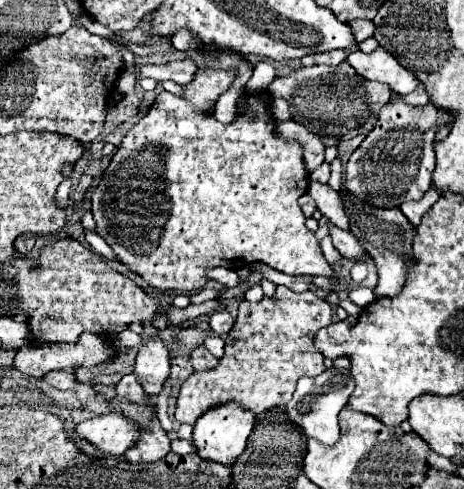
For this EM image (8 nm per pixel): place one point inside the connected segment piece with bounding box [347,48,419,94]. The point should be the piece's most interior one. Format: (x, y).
(379, 65)

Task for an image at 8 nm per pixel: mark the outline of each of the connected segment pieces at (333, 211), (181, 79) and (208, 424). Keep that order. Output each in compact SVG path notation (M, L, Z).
M311 180L307 194L315 200L317 208L321 210L321 214L325 214L333 222L333 226L343 228L343 230L349 230L349 216L347 216L347 212L343 208L343 202L341 202L341 194L339 192L335 192L327 184L321 184L321 182Z
M191 58L183 60L171 60L163 66L125 66L127 72L141 76L141 78L153 78L153 80L173 80L177 84L187 84L193 80L193 72L197 70L197 64Z
M229 402L229 406L213 406L213 410L207 410L201 418L197 418L191 440L201 458L209 458L223 466L231 466L245 450L253 426L255 414L251 410L241 410L241 406L233 406L233 402Z

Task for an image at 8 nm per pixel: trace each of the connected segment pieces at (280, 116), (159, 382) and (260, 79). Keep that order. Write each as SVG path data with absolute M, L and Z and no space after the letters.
M273 100L273 116L277 122L287 122L293 118L289 104L285 100Z
M147 336L137 352L135 374L149 396L159 394L169 374L169 352L159 336Z
M259 60L253 68L253 76L247 82L247 92L263 92L275 80L275 66L267 60Z

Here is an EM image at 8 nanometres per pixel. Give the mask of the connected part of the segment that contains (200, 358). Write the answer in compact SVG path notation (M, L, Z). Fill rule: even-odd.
M195 346L189 354L189 360L195 370L205 370L205 368L217 366L217 358L205 346Z

